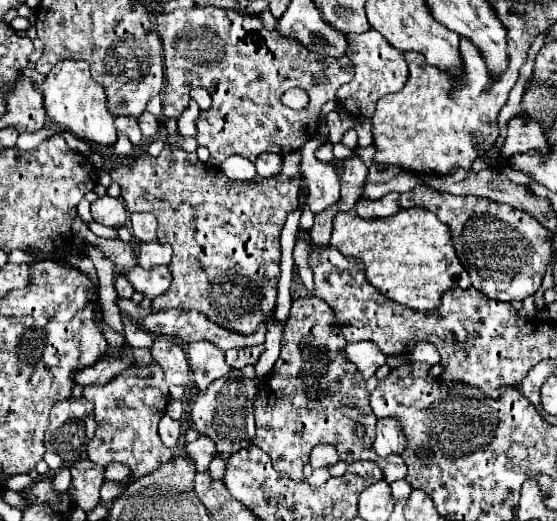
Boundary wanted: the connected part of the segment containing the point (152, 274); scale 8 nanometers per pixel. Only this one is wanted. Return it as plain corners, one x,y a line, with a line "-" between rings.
136,266
126,274
126,278
130,280
130,284
134,286
136,292
144,294
150,300
156,296
162,296
172,284
172,274
166,266
154,268
154,270
144,270
144,268

